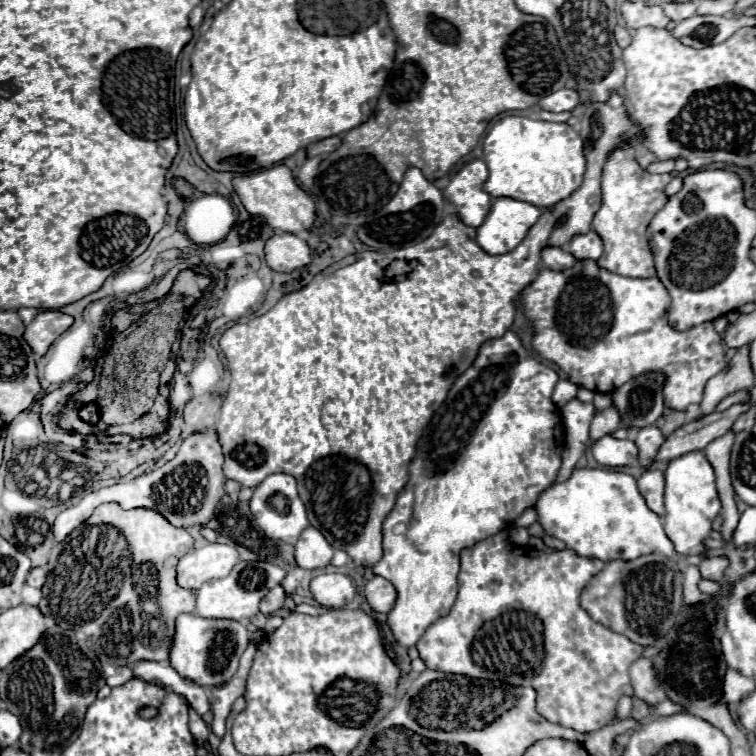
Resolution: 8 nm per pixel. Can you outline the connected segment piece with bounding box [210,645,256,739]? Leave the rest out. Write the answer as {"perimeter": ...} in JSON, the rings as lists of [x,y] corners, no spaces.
{"perimeter":[[[248,645],[244,655],[240,657],[240,665],[238,665],[238,671],[234,673],[234,677],[230,681],[226,681],[226,685],[216,685],[214,689],[210,689],[210,693],[212,693],[212,713],[214,713],[212,733],[220,739],[224,737],[224,723],[226,723],[226,717],[232,709],[232,703],[244,693],[244,685],[246,685],[246,677],[248,677],[254,653],[256,653],[256,647]]]}

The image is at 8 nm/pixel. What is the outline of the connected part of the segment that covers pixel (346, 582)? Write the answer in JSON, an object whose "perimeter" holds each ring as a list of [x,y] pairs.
{"perimeter":[[[324,573],[310,581],[312,597],[330,609],[342,609],[354,599],[354,585],[350,577],[342,573]]]}

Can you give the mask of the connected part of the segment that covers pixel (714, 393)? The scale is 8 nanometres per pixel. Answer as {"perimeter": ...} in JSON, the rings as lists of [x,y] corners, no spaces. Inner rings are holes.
{"perimeter":[[[742,347],[742,349],[738,349],[738,353],[730,361],[730,365],[706,383],[698,419],[710,415],[726,395],[740,391],[740,389],[750,389],[752,385],[754,385],[754,371],[750,367],[748,347]]]}

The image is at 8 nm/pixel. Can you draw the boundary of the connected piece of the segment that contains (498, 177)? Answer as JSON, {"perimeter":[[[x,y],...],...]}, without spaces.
{"perimeter":[[[534,106],[527,110],[504,113],[492,125],[490,131],[473,150],[480,151],[477,158],[485,161],[488,167],[488,179],[484,183],[486,193],[492,197],[512,197],[518,201],[532,203],[536,207],[554,207],[558,201],[566,199],[572,191],[582,185],[582,175],[586,169],[582,137],[564,121],[570,119],[570,113],[550,113]]]}

